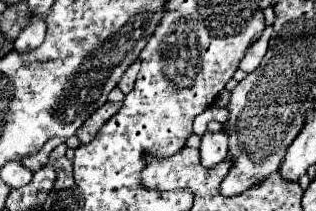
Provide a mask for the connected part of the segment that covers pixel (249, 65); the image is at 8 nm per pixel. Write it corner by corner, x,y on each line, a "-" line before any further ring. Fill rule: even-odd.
268,25
268,27
262,31
260,39
250,45
250,49
246,51
246,55
244,55
242,61
240,61
240,69
242,69
244,73
252,73
252,71
260,65
260,61
262,61
266,49
268,49
270,35
272,35
272,25

